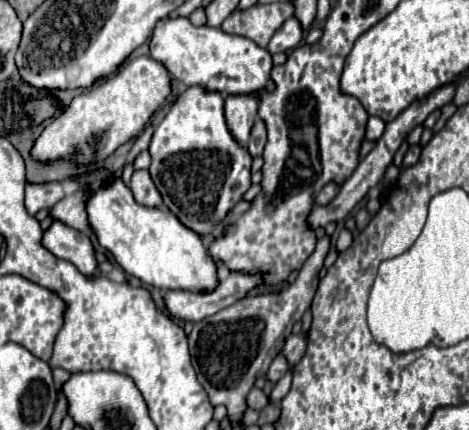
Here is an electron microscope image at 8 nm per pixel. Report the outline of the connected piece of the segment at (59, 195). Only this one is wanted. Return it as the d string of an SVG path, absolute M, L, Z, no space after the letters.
M58 181L26 185L26 211L30 215L36 215L40 209L48 209L56 205L60 199L64 199L64 189L62 183Z

